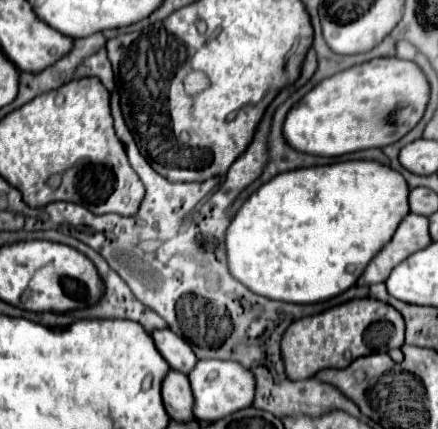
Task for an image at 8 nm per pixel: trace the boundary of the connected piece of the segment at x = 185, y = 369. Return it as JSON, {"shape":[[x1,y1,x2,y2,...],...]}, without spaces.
{"shape":[[156,329,150,333,150,337,154,339,156,349,160,351,160,355,168,361,168,365,176,371,182,373,190,373,190,369,196,365,196,355,192,353,190,345,186,341,182,341,182,337,178,337,174,331,166,329]]}

